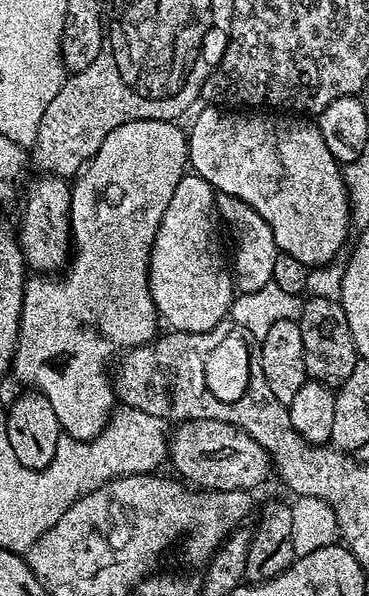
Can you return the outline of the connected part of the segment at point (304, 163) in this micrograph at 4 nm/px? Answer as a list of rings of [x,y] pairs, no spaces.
[[[207,106],[204,109],[204,112],[196,118],[195,126],[189,130],[189,164],[194,175],[205,178],[205,182],[209,182],[216,193],[241,198],[241,202],[253,206],[253,210],[257,210],[257,214],[261,214],[261,218],[265,218],[265,222],[269,222],[269,226],[273,230],[273,238],[282,255],[297,258],[297,262],[308,266],[322,266],[334,261],[339,256],[338,252],[342,250],[343,243],[347,240],[347,231],[351,232],[353,228],[351,204],[348,200],[346,182],[343,180],[344,169],[339,161],[333,158],[333,154],[329,154],[329,146],[325,146],[325,138],[321,138],[318,123],[311,121],[310,124],[307,121],[310,119],[292,118],[287,114],[248,114],[243,110],[220,110],[215,106]]]

